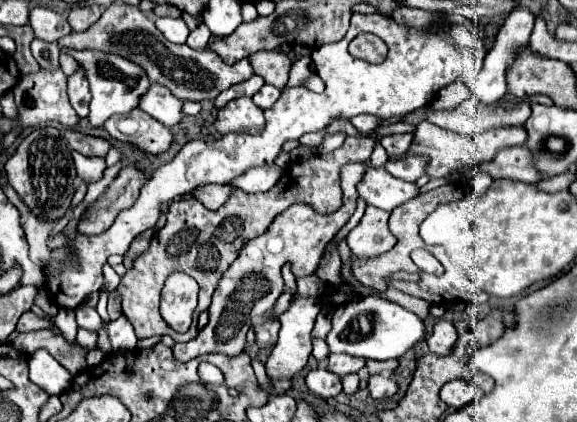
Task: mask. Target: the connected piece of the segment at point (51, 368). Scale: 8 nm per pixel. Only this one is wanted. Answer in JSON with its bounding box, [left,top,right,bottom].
[29,349,73,395]

